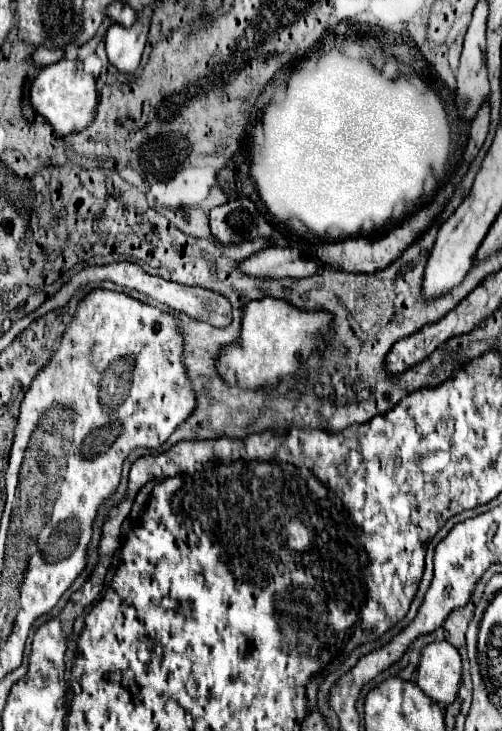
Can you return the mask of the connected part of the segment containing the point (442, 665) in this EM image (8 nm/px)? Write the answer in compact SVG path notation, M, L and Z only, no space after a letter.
M432 642L422 650L416 684L438 704L456 700L462 680L462 660L458 650L448 642Z

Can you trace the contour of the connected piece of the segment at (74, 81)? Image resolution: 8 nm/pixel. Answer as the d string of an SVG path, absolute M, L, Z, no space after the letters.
M60 60L54 64L44 66L32 82L30 88L30 102L38 114L42 114L52 128L60 134L72 134L86 130L96 116L98 106L98 92L96 92L96 78L82 70L82 60Z

